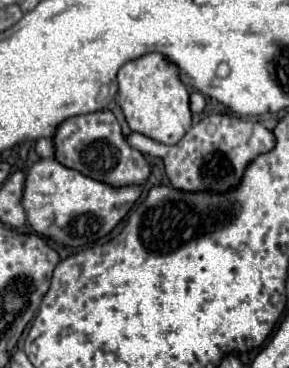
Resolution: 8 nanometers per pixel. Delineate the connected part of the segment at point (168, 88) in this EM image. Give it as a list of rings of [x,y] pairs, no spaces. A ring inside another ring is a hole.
[[[146,53],[118,71],[118,103],[132,131],[174,145],[192,127],[190,91],[180,81],[180,69],[162,53]]]

